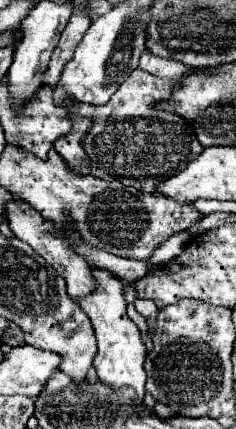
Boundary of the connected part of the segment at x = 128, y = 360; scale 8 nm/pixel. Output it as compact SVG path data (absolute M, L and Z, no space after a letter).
M93 270L93 276L99 280L99 288L93 294L81 298L77 304L89 316L89 320L93 324L93 330L95 330L95 336L97 336L99 350L97 350L97 356L93 360L93 366L97 370L97 378L113 390L119 390L123 386L133 388L135 390L135 406L143 404L143 396L145 396L145 368L143 368L143 362L145 362L147 348L141 340L139 328L127 316L125 300L123 300L123 284L115 276L105 274L103 270Z

